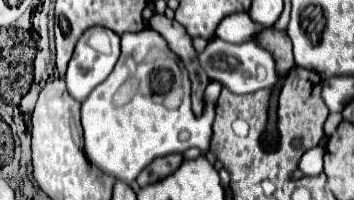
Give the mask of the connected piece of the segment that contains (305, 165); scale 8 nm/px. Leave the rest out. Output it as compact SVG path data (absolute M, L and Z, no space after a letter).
M320 145L306 151L299 161L298 168L306 176L316 176L323 172L325 150Z

